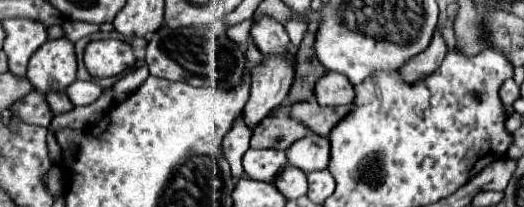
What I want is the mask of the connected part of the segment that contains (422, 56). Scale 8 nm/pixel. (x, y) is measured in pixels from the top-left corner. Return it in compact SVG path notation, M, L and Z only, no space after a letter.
M436 29L430 45L428 45L422 53L418 53L418 55L414 55L410 61L406 61L406 65L400 69L402 79L408 81L408 83L412 83L412 81L416 81L416 79L422 79L422 77L430 75L430 73L432 73L434 69L438 69L438 65L442 63L446 51L448 51L446 41L444 41L442 33Z

